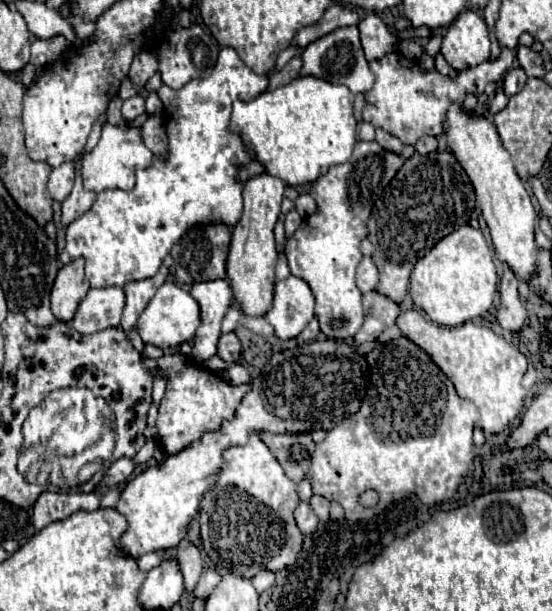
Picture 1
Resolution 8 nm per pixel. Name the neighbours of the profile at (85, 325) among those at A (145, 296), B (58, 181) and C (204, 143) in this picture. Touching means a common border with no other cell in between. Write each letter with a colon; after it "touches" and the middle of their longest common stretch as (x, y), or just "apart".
A: touches (124, 306)
B: apart
C: touches (106, 287)

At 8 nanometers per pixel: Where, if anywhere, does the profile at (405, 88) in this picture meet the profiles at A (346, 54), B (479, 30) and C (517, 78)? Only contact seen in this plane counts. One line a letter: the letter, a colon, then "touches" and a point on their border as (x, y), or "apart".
A: touches (373, 77)
B: touches (474, 66)
C: touches (508, 70)

